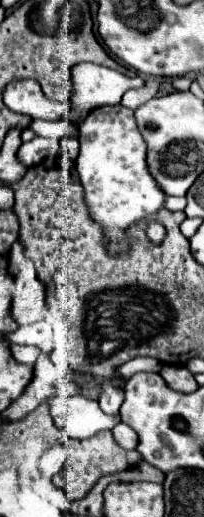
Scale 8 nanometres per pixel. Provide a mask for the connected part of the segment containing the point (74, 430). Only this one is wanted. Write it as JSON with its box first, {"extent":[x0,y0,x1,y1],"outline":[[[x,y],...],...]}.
{"extent":[45,396,121,440],"outline":[[[53,396],[45,400],[45,404],[49,406],[49,414],[55,426],[71,440],[89,438],[101,430],[111,430],[121,422],[119,416],[107,416],[97,404],[89,404],[89,398],[85,396]]]}

